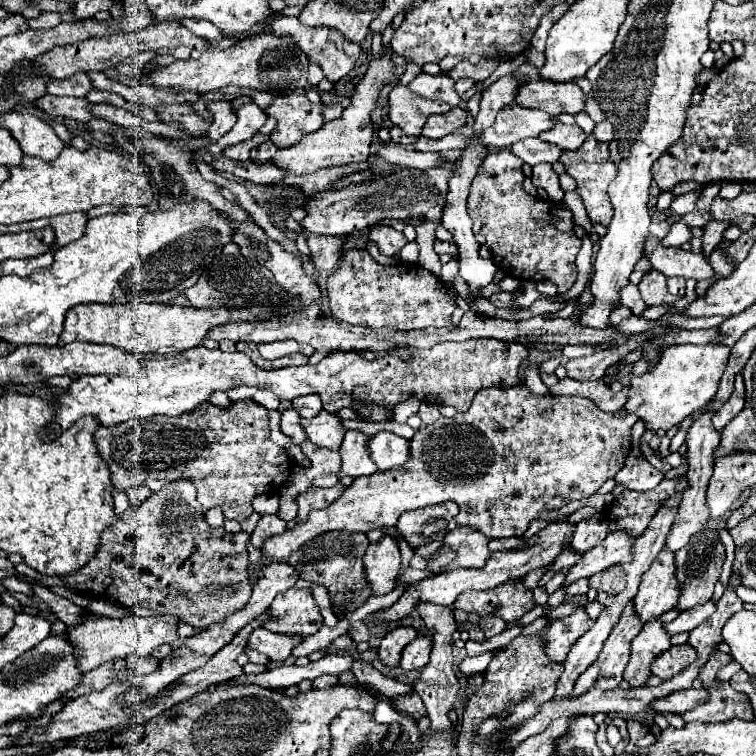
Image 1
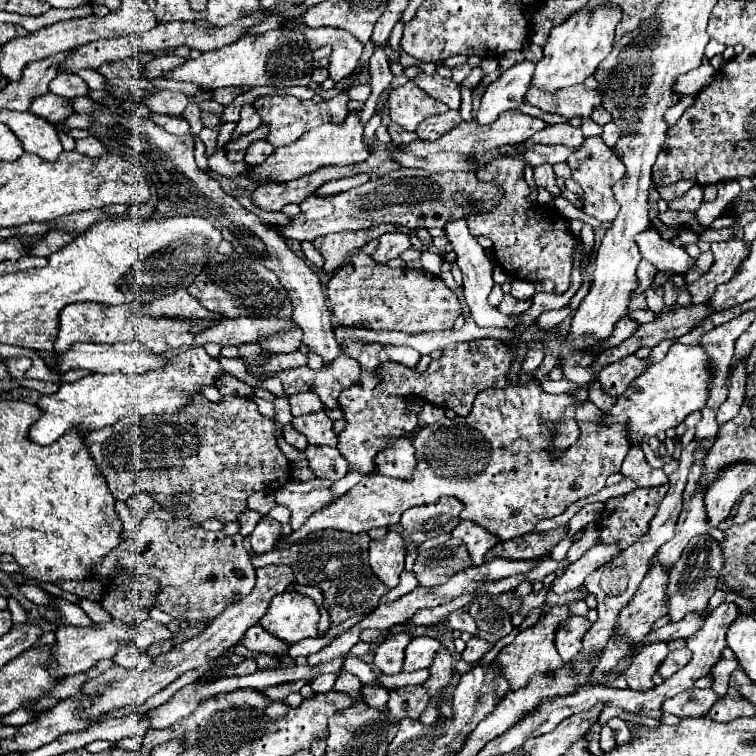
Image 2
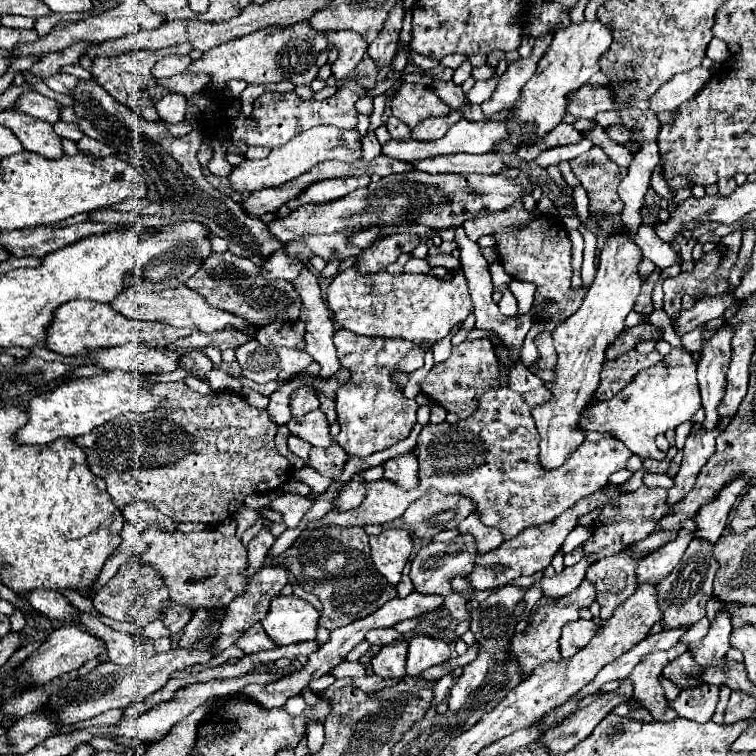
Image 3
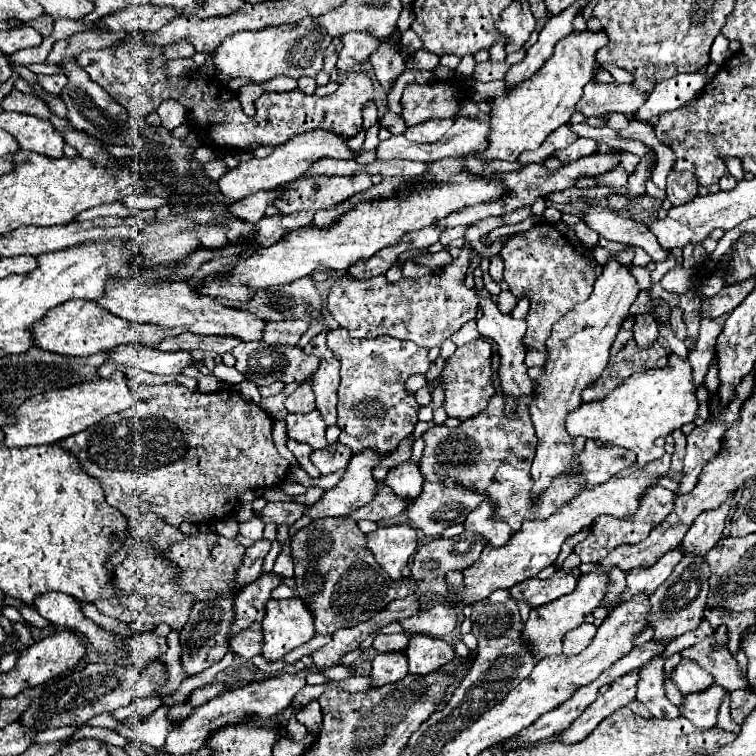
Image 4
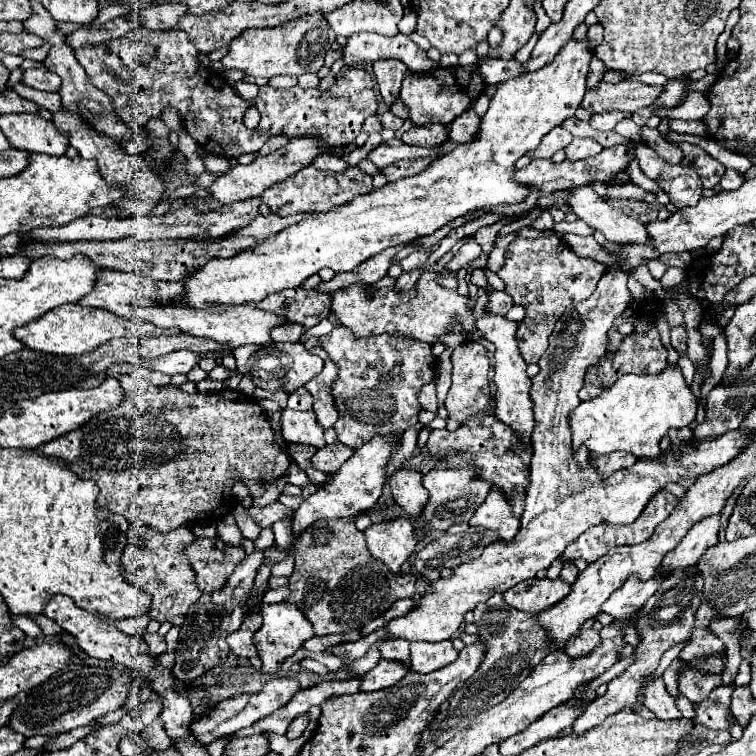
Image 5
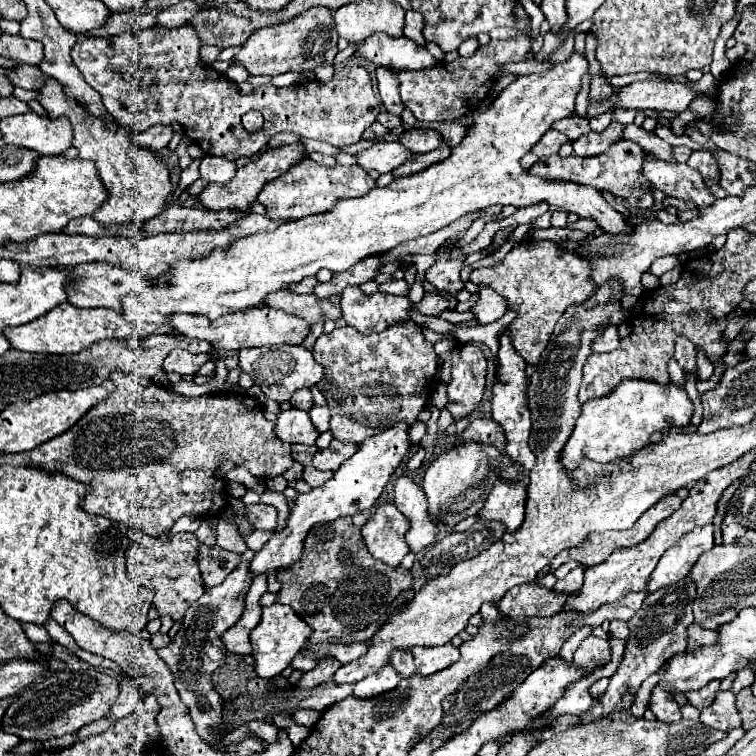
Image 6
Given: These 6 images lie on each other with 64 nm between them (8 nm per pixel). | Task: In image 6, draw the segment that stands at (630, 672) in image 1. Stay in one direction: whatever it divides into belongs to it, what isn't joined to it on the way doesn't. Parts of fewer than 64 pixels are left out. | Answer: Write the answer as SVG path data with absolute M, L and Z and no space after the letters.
M654 688L652 696L650 696L650 710L656 714L656 718L660 722L672 724L672 722L680 722L682 714L680 714L680 706L676 704L674 698L670 698L664 690Z

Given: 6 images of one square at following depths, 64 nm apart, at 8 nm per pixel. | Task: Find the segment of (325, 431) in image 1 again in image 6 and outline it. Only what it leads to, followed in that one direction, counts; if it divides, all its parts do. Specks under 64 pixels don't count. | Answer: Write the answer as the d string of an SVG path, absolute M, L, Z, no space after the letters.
M290 408L278 414L274 434L278 440L288 444L314 444L316 438L320 436L316 434L316 428L312 428L308 414L296 408Z

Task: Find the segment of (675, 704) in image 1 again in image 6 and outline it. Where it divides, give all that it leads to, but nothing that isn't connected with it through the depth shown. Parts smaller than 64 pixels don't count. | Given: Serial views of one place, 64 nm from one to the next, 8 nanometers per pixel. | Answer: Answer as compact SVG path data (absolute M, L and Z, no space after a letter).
M732 690L718 692L716 700L708 708L704 708L700 720L706 726L722 730L722 732L730 732L734 728L740 728L742 726L742 718L740 718L738 708L736 708L734 692Z

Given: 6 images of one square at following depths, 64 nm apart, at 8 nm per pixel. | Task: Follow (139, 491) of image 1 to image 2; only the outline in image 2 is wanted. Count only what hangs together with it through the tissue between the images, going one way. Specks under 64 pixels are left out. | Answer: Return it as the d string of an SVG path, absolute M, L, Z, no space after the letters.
M140 494L140 496L132 496L132 500L128 500L128 510L140 522L140 520L146 518L148 510L152 508L152 504L154 504L154 500L150 496Z

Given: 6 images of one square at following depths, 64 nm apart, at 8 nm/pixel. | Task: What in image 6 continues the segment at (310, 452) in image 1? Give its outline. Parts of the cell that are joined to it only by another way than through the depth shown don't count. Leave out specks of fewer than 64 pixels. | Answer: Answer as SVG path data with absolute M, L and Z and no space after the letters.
M332 440L328 448L318 450L314 454L312 464L314 464L316 470L332 470L332 472L336 472L340 468L340 464L344 460L348 460L358 450L358 447L358 444L348 444L348 442Z

